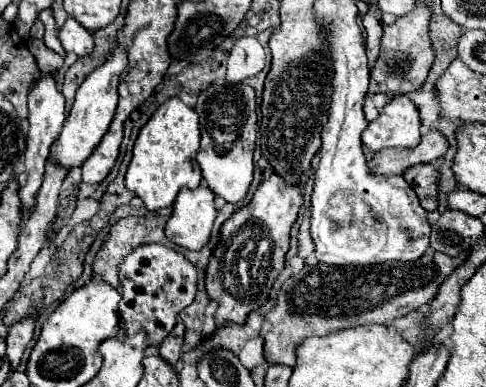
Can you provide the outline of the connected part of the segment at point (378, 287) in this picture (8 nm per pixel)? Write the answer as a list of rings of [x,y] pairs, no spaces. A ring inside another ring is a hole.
[[[429,251],[413,263],[383,263],[371,267],[333,267],[323,263],[307,263],[299,273],[291,275],[277,295],[275,307],[267,313],[269,331],[265,333],[265,359],[269,365],[293,367],[293,351],[307,337],[325,337],[339,329],[351,329],[369,323],[391,323],[393,319],[407,315],[427,305],[439,285],[455,267],[459,267],[463,255],[451,259],[443,253]]]

